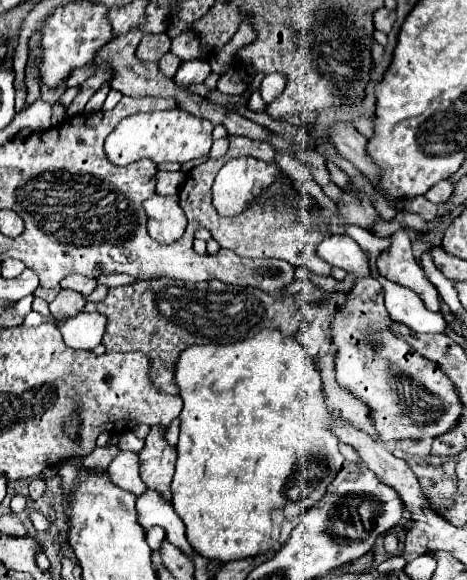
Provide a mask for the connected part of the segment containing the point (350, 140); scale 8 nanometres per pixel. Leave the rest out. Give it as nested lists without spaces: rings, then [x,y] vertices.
[[[335,124],[331,128],[333,144],[337,146],[339,154],[353,162],[363,174],[369,178],[369,182],[379,182],[381,168],[373,162],[373,158],[367,154],[367,138],[359,134],[351,124]]]

